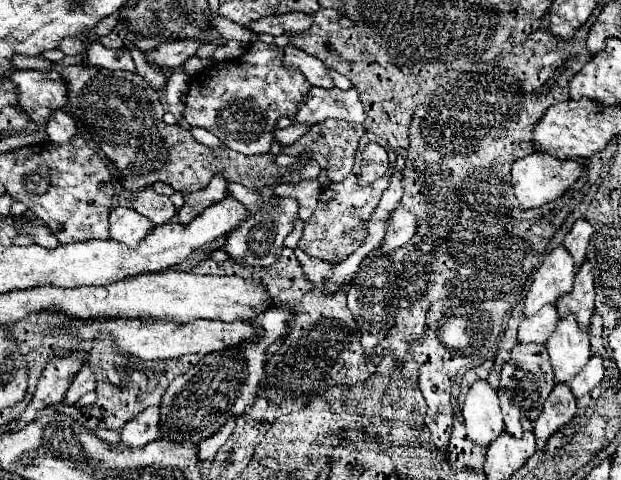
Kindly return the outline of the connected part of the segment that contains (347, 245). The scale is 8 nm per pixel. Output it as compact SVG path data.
M366 133L362 139L360 139L360 149L358 149L358 157L356 157L356 163L350 171L350 175L346 177L346 181L342 183L332 183L328 185L326 189L322 189L322 195L318 199L318 205L312 213L312 217L304 223L304 235L302 239L298 241L298 249L302 249L304 253L312 255L312 257L318 257L318 259L324 259L324 261L332 261L332 263L340 263L344 261L362 241L364 241L364 235L366 235L366 219L372 215L372 211L376 209L382 193L386 191L388 187L388 179L392 175L392 169L394 169L394 161L390 163L390 171L384 173L378 181L374 181L372 185L368 187L360 187L356 181L358 181L358 175L360 175L360 161L362 161L362 149L366 147L366 143L372 143L374 141L374 135L372 133Z

